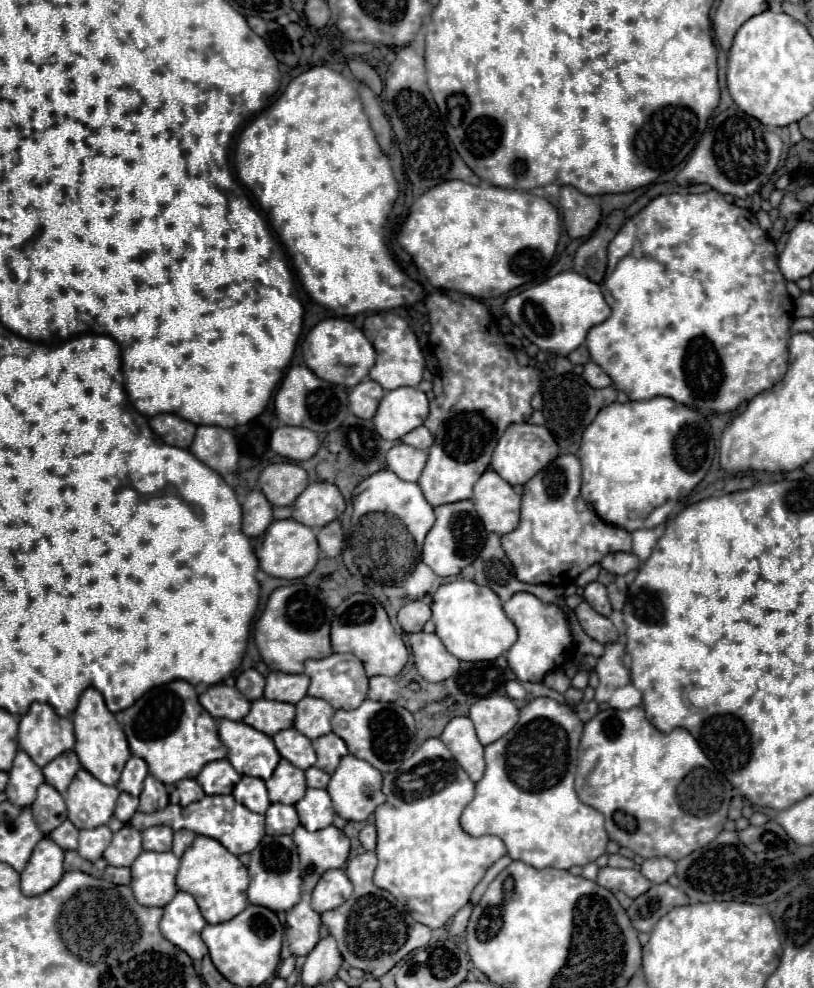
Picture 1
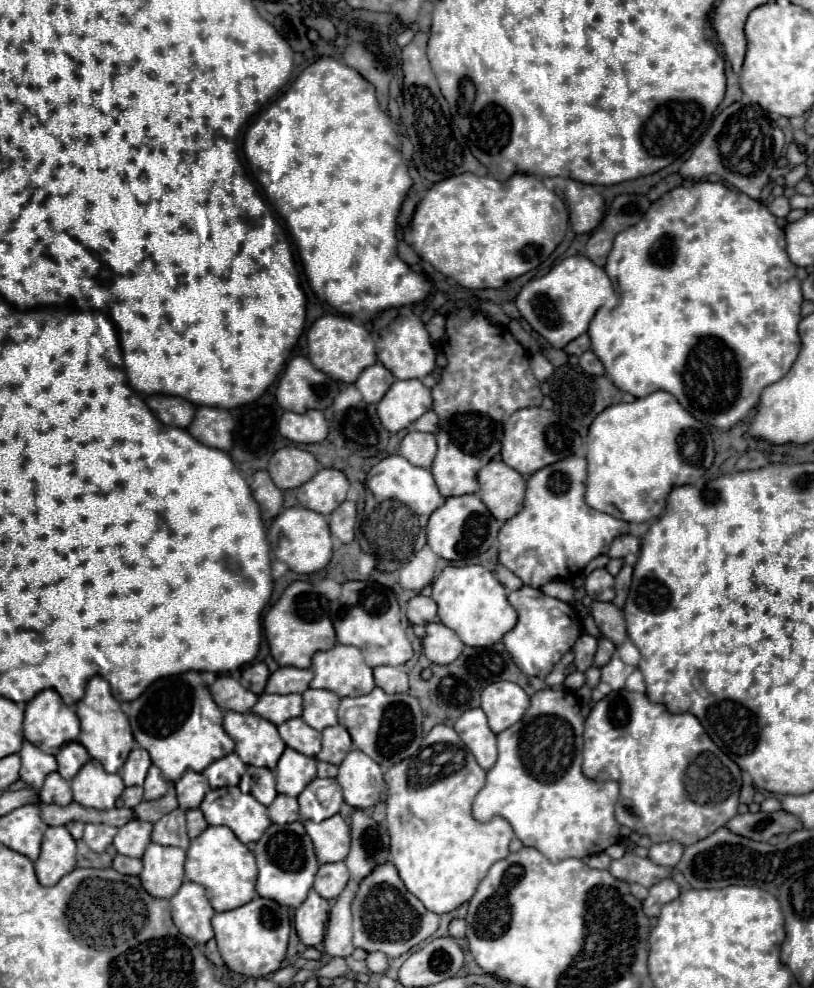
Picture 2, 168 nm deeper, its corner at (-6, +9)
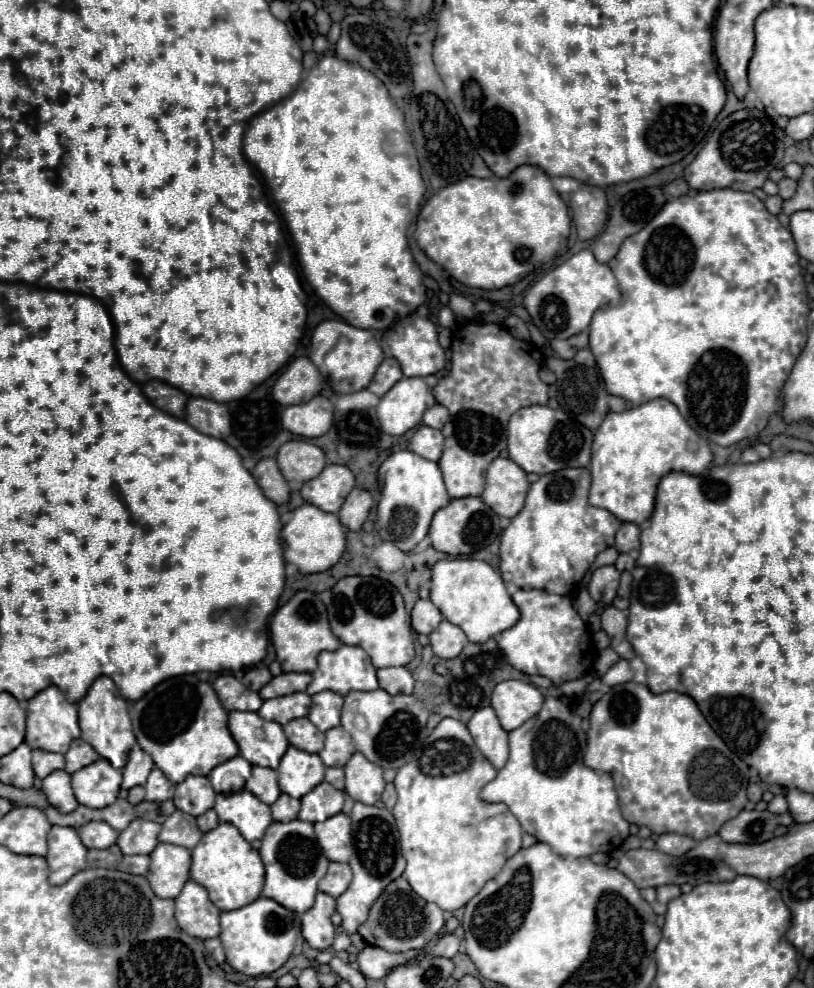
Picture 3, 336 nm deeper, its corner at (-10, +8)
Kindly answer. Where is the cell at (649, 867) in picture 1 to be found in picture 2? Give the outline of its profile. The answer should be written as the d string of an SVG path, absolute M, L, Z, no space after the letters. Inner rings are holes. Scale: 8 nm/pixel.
M668 841L668 843L654 843L650 849L648 849L648 857L658 863L658 865L664 865L664 867L674 867L680 857L682 857L682 851L684 851L684 845L676 843L676 841Z

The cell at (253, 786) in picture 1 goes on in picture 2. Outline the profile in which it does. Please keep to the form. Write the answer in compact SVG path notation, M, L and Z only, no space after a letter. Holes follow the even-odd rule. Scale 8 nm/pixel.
M248 767L246 775L240 781L240 789L244 793L254 795L262 805L270 805L276 793L276 779L266 767Z

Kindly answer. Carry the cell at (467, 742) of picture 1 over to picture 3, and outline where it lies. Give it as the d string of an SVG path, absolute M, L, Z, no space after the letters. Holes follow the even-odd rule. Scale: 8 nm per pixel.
M480 708L468 722L468 730L494 768L502 768L508 760L508 732L502 730L492 708Z

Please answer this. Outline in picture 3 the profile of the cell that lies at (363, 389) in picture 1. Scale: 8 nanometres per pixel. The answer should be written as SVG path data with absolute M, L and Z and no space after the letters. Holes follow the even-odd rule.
M386 358L386 360L378 366L378 370L376 370L376 374L374 374L368 390L374 392L378 398L382 398L402 376L404 376L404 374L400 372L398 362L392 360L392 358Z

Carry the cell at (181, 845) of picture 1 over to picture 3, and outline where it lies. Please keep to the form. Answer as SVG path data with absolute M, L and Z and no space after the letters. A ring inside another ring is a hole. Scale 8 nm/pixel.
M214 810L204 812L204 816L198 816L198 828L200 828L202 832L208 832L208 830L216 828L218 824L220 824L220 820L218 820L218 816L216 816Z

